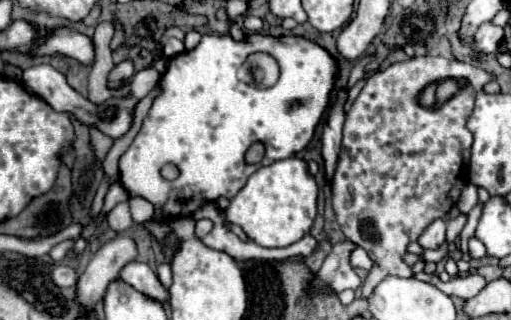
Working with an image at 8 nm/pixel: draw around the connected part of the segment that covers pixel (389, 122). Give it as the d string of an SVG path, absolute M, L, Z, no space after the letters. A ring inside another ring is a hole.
M411 57L409 61L395 63L385 71L371 75L361 89L359 97L353 101L343 125L343 149L335 169L335 189L333 189L333 211L337 223L345 237L355 245L363 247L373 259L373 267L363 283L361 295L367 299L373 289L387 277L413 277L411 267L403 261L407 245L417 241L431 221L445 217L449 209L457 203L463 187L469 183L469 157L473 135L467 129L467 119L473 111L473 103L481 87L493 77L483 69L467 65L457 59L445 57ZM445 79L455 79L459 91L441 107L421 107L421 91Z

